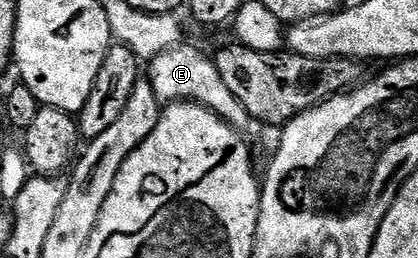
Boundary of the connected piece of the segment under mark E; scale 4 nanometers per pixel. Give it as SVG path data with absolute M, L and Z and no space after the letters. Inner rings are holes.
M181 43L152 58L146 69L146 80L152 84L154 95L161 103L192 101L196 105L205 105L207 109L214 111L237 131L244 131L244 128L250 125L248 112L238 103L238 99L234 99L230 87L222 83L222 75L218 75L215 60L209 54L207 57L206 54L199 53L192 45Z

